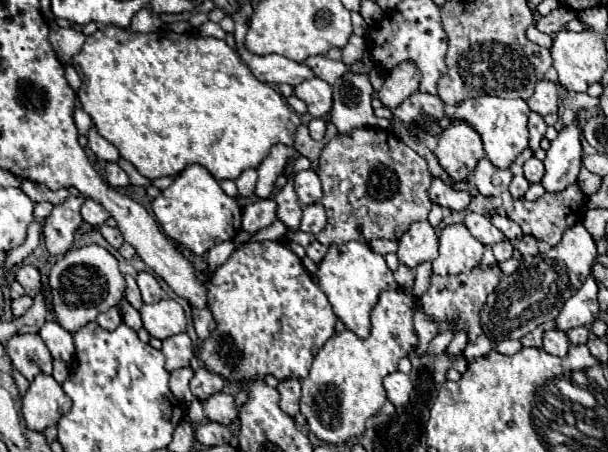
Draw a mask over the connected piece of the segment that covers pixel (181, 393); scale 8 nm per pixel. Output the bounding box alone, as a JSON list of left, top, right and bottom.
[170,367,194,403]

